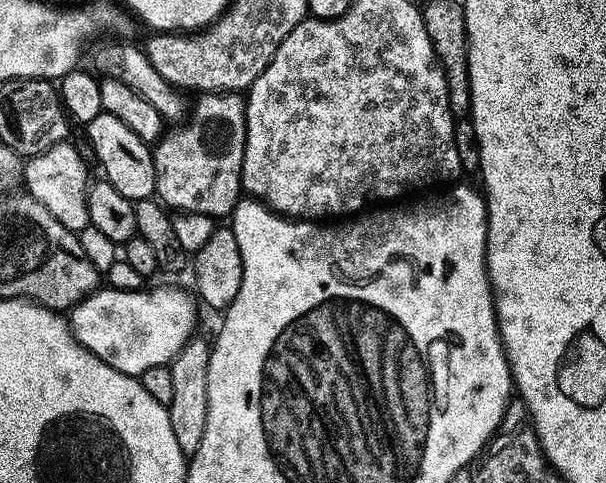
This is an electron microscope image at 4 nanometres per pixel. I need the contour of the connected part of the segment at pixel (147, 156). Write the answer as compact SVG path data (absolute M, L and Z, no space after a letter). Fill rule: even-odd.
M101 113L85 126L85 132L95 149L95 158L103 169L102 177L109 184L113 184L113 188L117 188L121 196L134 203L146 202L156 197L155 151L145 140L141 140L141 136L137 136L137 132L133 132L133 128L129 128L129 124L121 124L117 116Z

